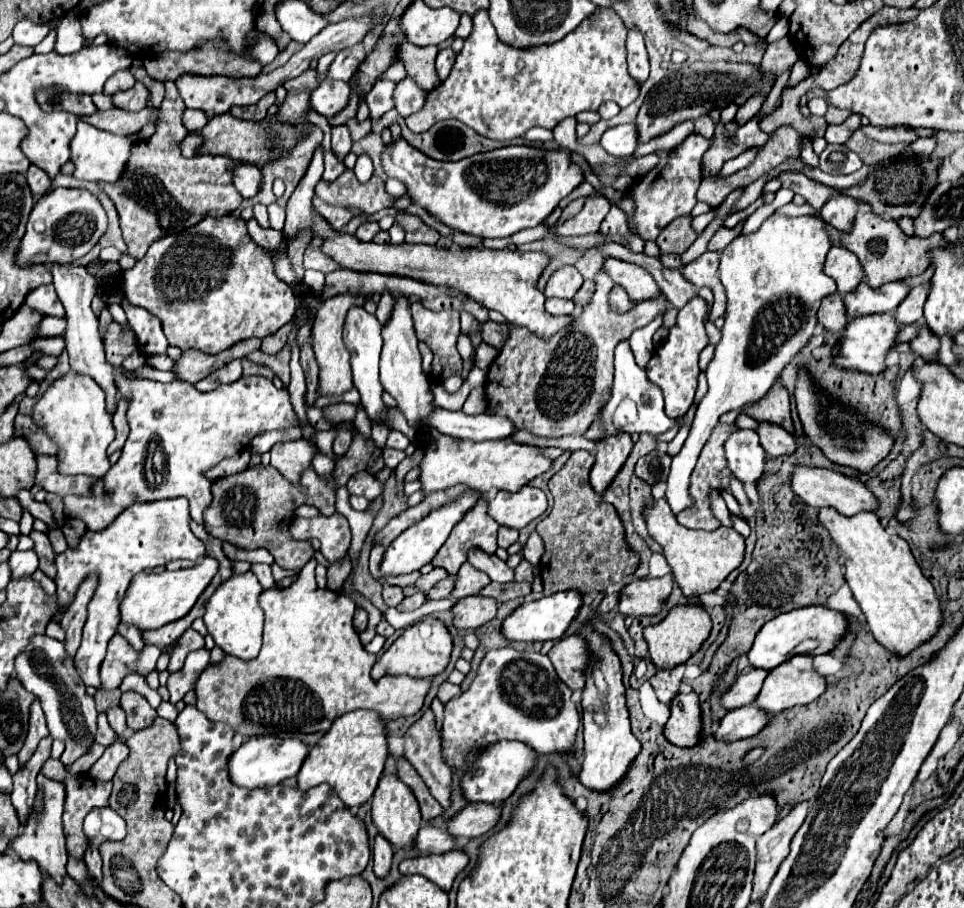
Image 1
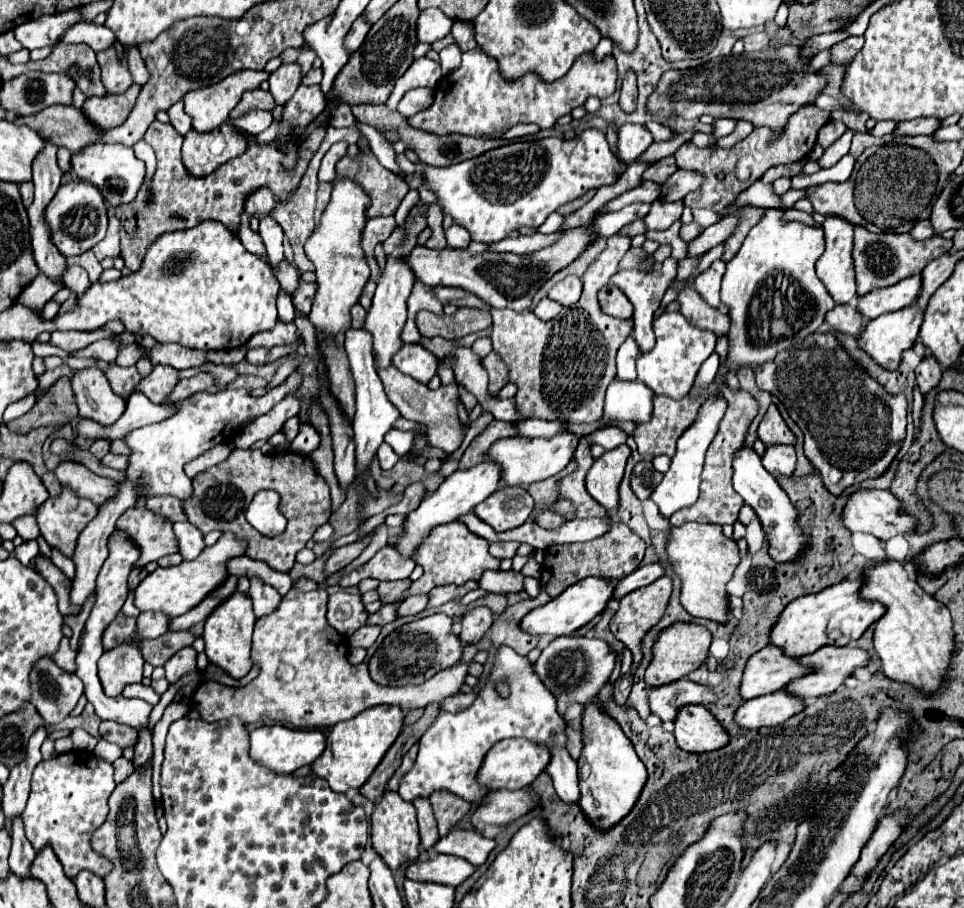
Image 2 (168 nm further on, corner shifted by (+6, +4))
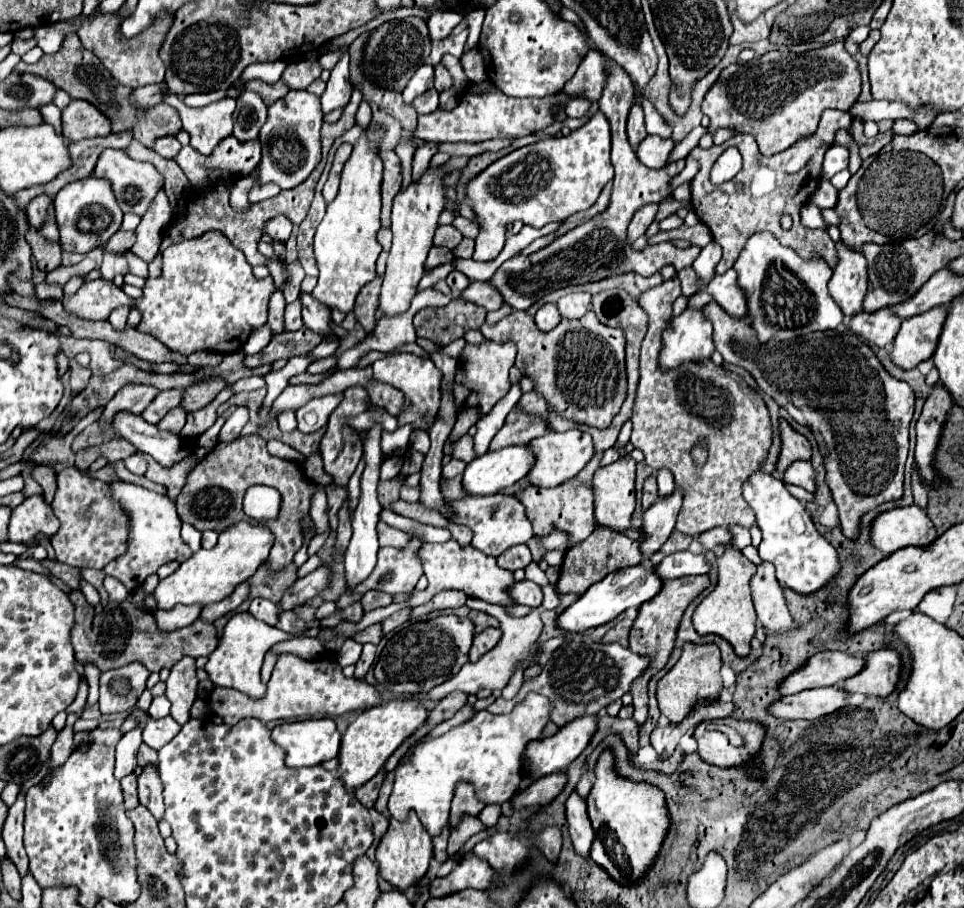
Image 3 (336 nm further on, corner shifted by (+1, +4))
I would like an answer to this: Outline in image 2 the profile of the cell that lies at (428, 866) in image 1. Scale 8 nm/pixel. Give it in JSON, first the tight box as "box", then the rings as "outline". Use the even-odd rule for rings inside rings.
{"box":[406,855,476,887],"outline":[[[436,855],[428,861],[414,861],[406,877],[418,883],[440,883],[440,885],[452,885],[458,887],[464,883],[472,873],[476,871],[474,865],[470,865],[466,859],[456,855]]]}

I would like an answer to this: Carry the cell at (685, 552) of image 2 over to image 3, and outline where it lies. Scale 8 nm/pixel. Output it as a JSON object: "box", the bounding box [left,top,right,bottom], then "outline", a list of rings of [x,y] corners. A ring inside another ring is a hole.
{"box":[693,545,755,655],"outline":[[[725,545],[723,555],[717,555],[717,585],[715,589],[697,605],[693,613],[693,627],[699,635],[717,633],[727,639],[737,655],[747,655],[751,647],[751,637],[755,635],[755,609],[751,599],[749,581],[755,573],[755,565],[733,545]]]}

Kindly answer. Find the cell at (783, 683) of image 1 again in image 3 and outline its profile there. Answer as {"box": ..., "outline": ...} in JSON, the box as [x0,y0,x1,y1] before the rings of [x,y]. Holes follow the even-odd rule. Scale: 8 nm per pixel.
{"box":[841,649,899,697],"outline":[[[879,649],[875,653],[863,655],[867,665],[863,667],[863,673],[857,673],[855,677],[849,677],[843,681],[841,687],[847,693],[863,693],[863,695],[877,695],[877,697],[887,697],[897,679],[899,679],[899,655],[889,649]]]}

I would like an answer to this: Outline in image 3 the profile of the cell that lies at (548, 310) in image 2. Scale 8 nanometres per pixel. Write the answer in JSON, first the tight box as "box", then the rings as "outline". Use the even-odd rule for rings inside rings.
{"box":[535,303,561,331],"outline":[[[545,303],[535,315],[535,323],[541,331],[551,331],[559,321],[561,321],[561,313],[559,313],[557,305],[553,305],[553,303]]]}

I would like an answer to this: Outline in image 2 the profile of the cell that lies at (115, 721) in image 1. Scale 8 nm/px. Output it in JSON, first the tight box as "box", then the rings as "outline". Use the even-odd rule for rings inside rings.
{"box":[100,721,138,747],"outline":[[[102,721],[100,725],[100,735],[110,741],[124,747],[134,747],[138,743],[138,733],[134,733],[132,729],[126,729],[124,725],[118,725],[114,721]]]}

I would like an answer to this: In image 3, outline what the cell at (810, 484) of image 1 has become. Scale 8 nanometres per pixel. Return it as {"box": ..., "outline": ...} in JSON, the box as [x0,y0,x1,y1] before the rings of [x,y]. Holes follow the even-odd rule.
{"box":[869,505,937,555],"outline":[[[919,505],[879,513],[869,525],[869,541],[887,555],[903,547],[923,547],[937,539],[935,527]]]}

